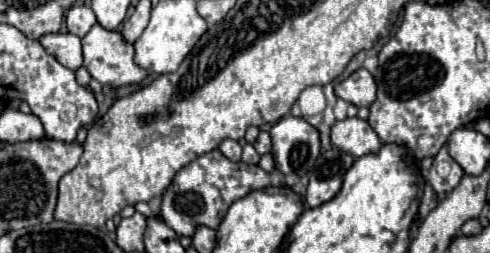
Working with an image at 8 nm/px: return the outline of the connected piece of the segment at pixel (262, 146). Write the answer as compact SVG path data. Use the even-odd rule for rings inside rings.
M260 131L258 139L254 141L254 147L256 147L256 151L258 151L260 155L270 153L270 151L272 151L272 139L270 139L270 133L268 133L268 131Z

